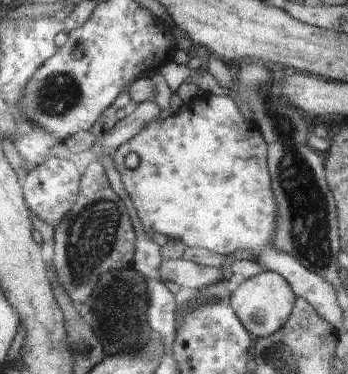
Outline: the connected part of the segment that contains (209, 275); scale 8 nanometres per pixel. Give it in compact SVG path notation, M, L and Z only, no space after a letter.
M184 258L163 260L158 267L161 281L173 281L181 288L199 291L202 287L217 281L226 272L214 266L196 264Z

